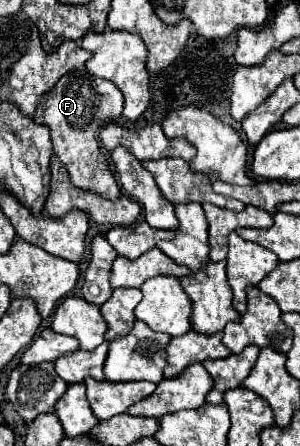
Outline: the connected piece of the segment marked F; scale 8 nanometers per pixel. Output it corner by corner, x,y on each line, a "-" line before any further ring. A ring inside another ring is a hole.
73,71
73,73
67,73
63,75
55,89
41,101
43,105
37,107
35,115
33,115
33,121
39,123
39,125
47,125
51,129
51,141
53,141
53,153
59,157
59,161
63,163
63,167
67,169
69,173
69,179
75,187
79,189
85,189
85,191
91,191
91,193
97,193
105,199
119,199
121,197
121,191
115,183
115,177
113,173
109,171
109,165
107,165
107,159
105,155
101,153
101,145
99,145
99,133
101,129
109,123
109,121
115,121
121,111
123,111
123,93
111,83
111,81
105,81
105,79
99,79
99,77
93,77
89,75
87,71

